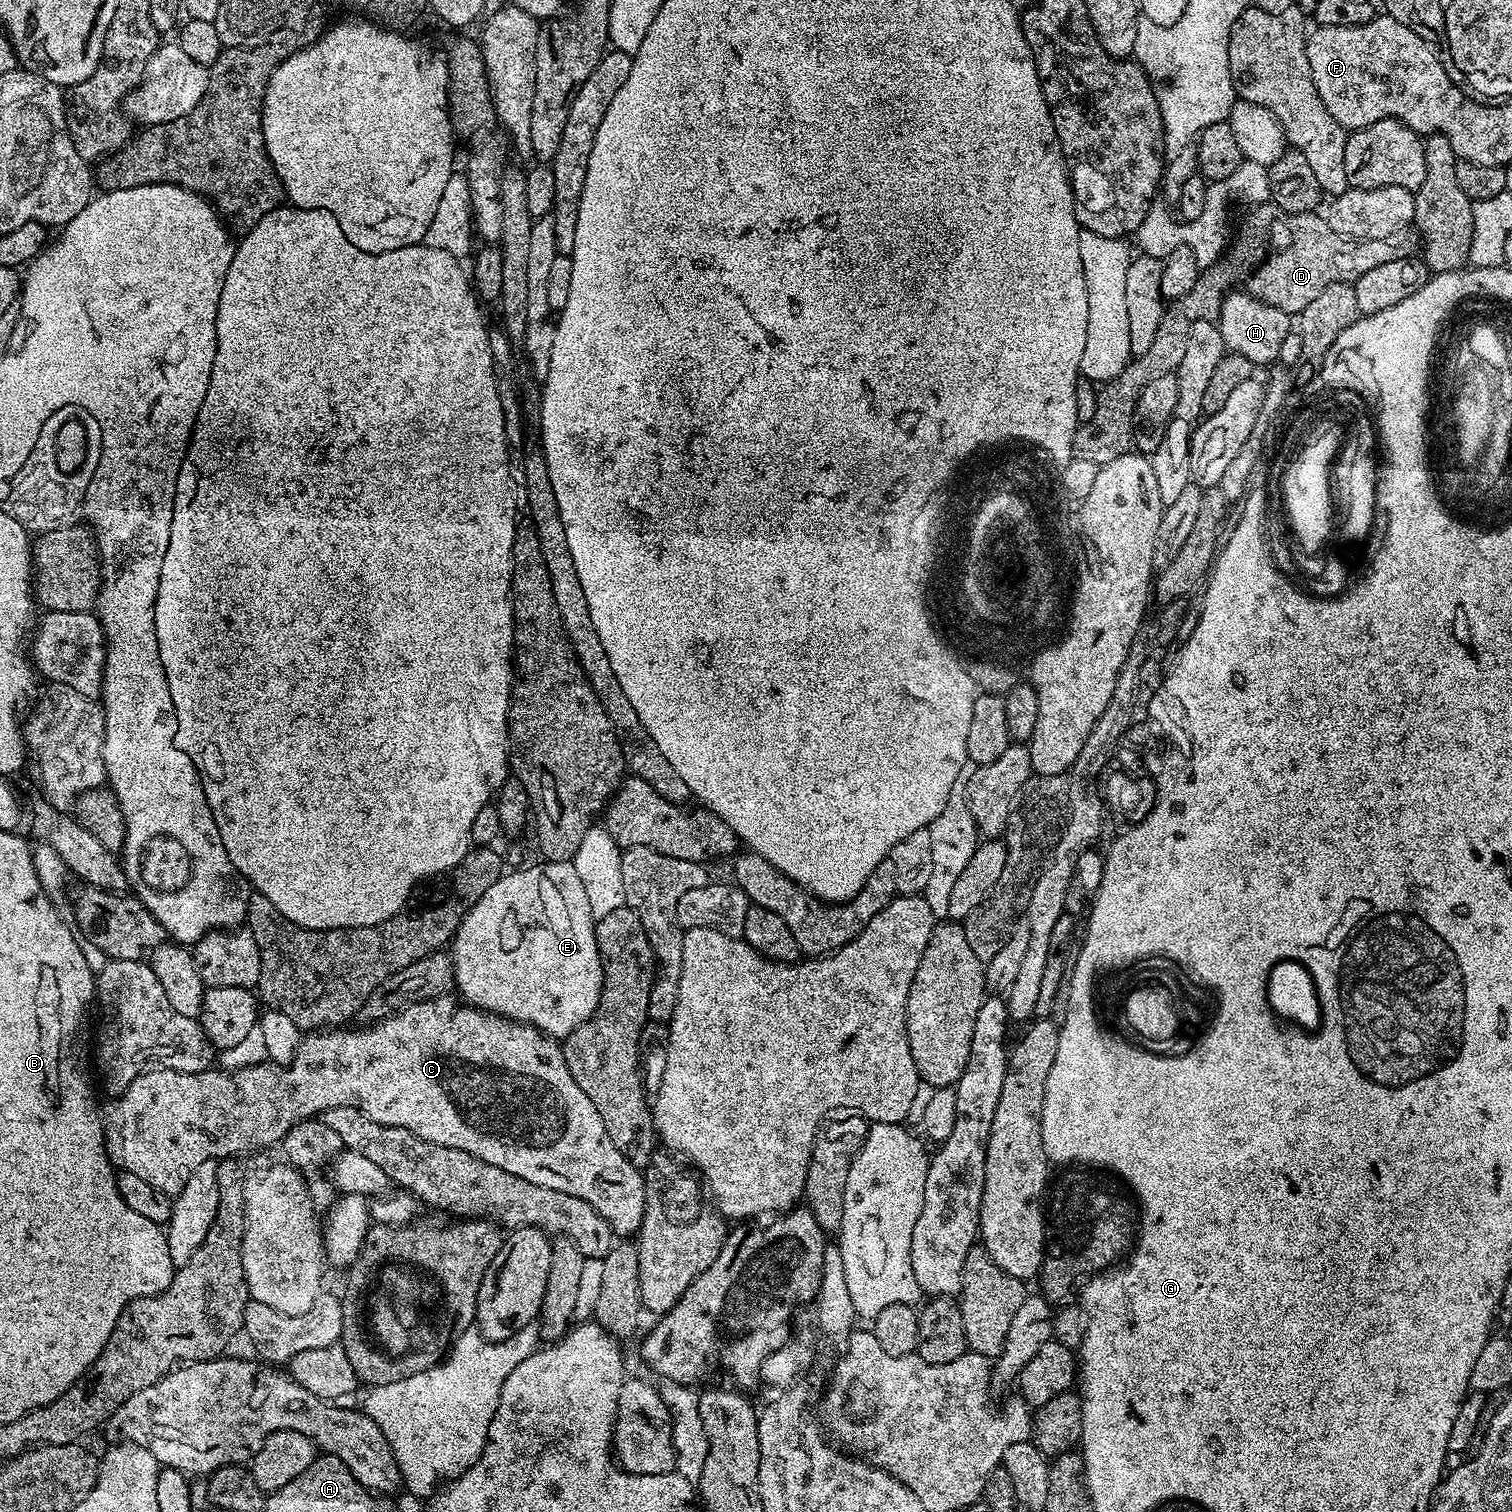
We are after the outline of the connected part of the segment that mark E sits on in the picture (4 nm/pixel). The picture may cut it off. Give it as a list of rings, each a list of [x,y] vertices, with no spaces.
[[[567,860],[539,863],[533,868],[520,868],[517,872],[501,875],[500,880],[494,882],[478,902],[471,904],[460,919],[456,935],[450,941],[456,965],[454,988],[473,1008],[521,1020],[547,1036],[563,1038],[594,1014],[604,971],[596,945],[596,925],[590,914],[590,902],[586,902],[586,890],[582,890],[575,863]]]

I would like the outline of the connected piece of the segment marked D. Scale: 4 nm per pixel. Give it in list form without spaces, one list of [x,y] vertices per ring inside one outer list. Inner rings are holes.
[[[1271,202],[1257,203],[1251,210],[1252,217],[1236,244],[1236,260],[1229,262],[1229,269],[1221,266],[1203,269],[1194,286],[1190,286],[1188,293],[1178,301],[1185,321],[1215,321],[1220,315],[1225,296],[1233,287],[1232,272],[1236,276],[1242,275],[1247,264],[1252,264],[1252,269],[1244,276],[1243,291],[1278,310],[1298,314],[1310,306],[1310,302],[1314,302],[1314,298],[1318,298],[1326,286],[1334,282],[1352,284],[1366,271],[1403,261],[1411,257],[1408,255],[1412,248],[1416,250],[1421,247],[1419,235],[1408,230],[1388,240],[1347,240],[1345,236],[1334,234],[1327,219],[1316,212],[1290,214]]]

